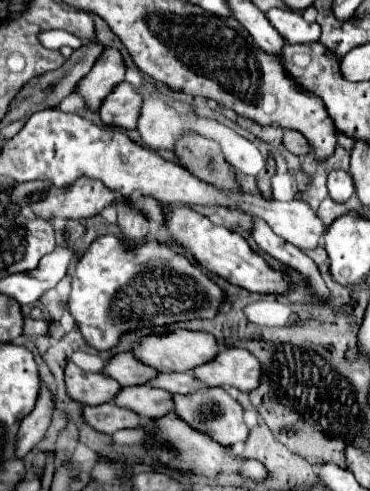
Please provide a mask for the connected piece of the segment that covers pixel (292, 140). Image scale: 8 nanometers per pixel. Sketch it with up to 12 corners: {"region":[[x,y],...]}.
{"region":[[296,130],[284,132],[284,146],[296,156],[310,152],[308,140]]}

